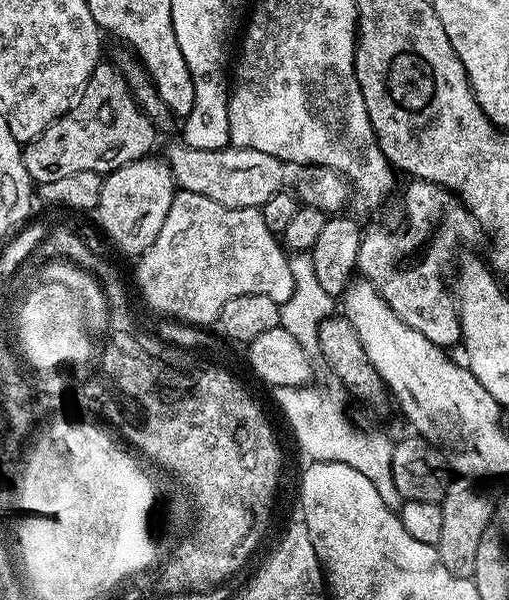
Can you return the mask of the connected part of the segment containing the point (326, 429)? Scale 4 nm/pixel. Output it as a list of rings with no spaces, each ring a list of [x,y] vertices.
[[[313,385],[280,386],[273,389],[278,406],[284,417],[294,429],[294,438],[298,446],[307,454],[307,459],[316,462],[339,462],[356,468],[363,476],[372,480],[372,488],[380,492],[380,500],[392,508],[401,507],[403,498],[392,480],[392,452],[394,442],[386,434],[377,434],[374,430],[357,430],[346,419],[346,410],[342,407],[341,393],[329,394],[326,390],[313,390]]]

